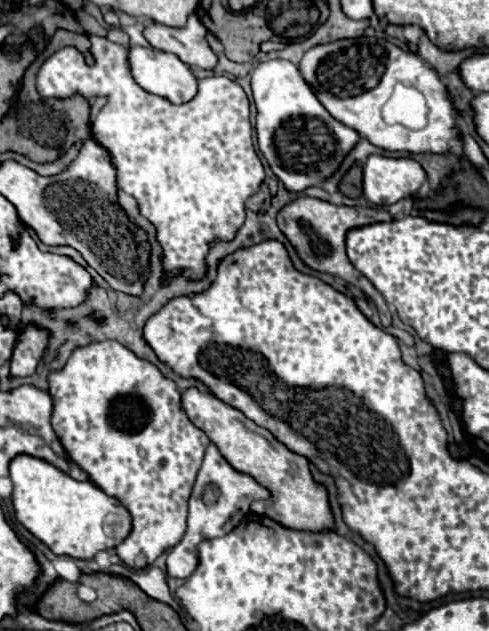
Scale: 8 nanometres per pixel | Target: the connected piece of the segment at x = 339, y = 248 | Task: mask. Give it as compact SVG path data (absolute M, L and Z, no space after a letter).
M301 196L301 198L293 200L277 216L277 224L279 224L281 232L297 248L299 256L303 258L303 262L307 266L311 266L313 270L319 270L319 272L327 272L331 276L339 276L341 280L361 288L377 304L383 326L391 326L391 314L389 314L387 302L383 300L381 292L351 264L351 260L347 260L347 250L343 244L343 240L347 238L347 232L351 228L363 228L363 224L375 224L375 222L383 222L383 220L393 220L393 216L387 210L335 206L331 202L323 202L323 200L309 198L309 196Z

